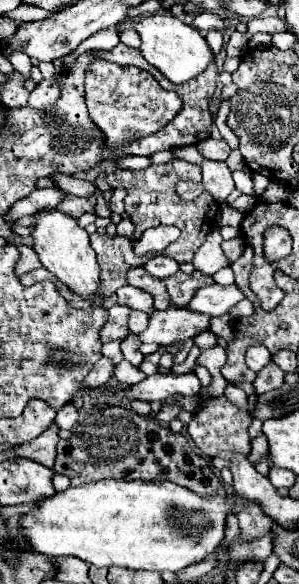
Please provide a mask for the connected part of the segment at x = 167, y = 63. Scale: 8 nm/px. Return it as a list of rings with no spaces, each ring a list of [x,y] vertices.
[[[147,16],[135,24],[135,30],[143,40],[139,50],[145,56],[145,60],[159,68],[165,78],[173,80],[173,84],[183,84],[199,76],[207,70],[209,64],[215,62],[215,54],[209,48],[207,40],[199,34],[199,30],[181,22],[177,16]]]

